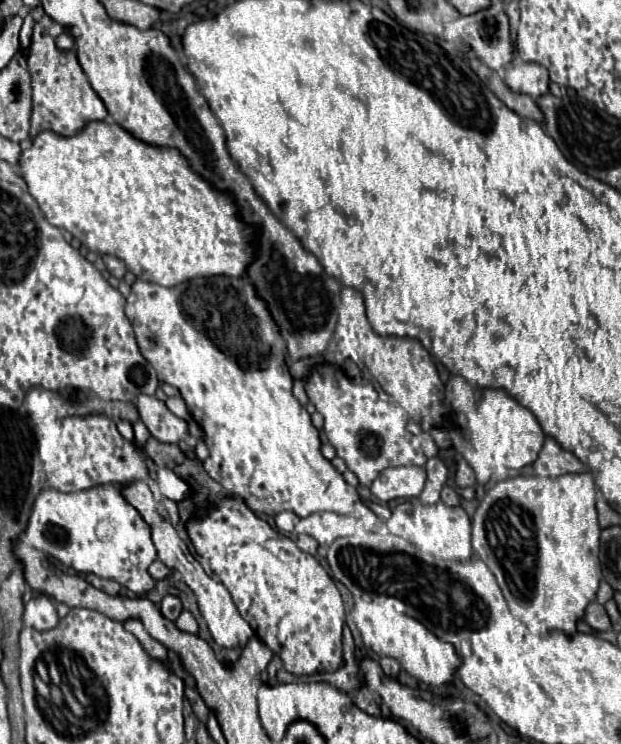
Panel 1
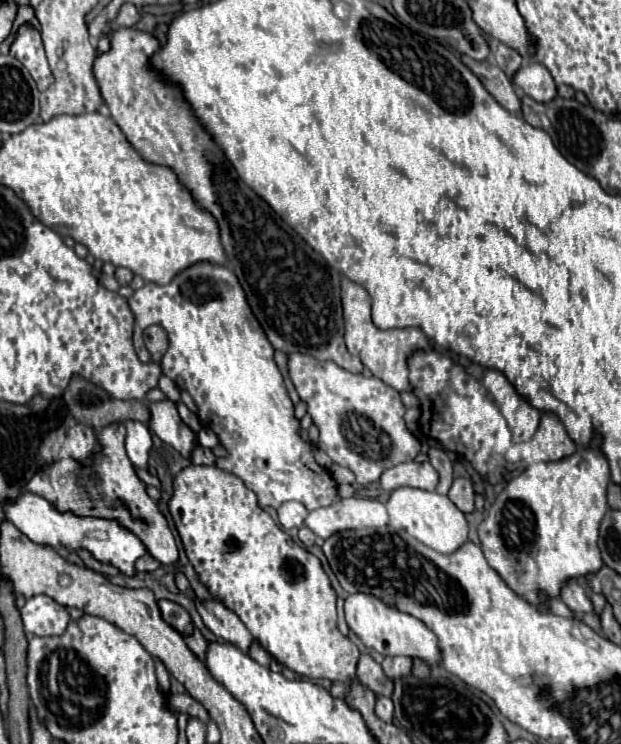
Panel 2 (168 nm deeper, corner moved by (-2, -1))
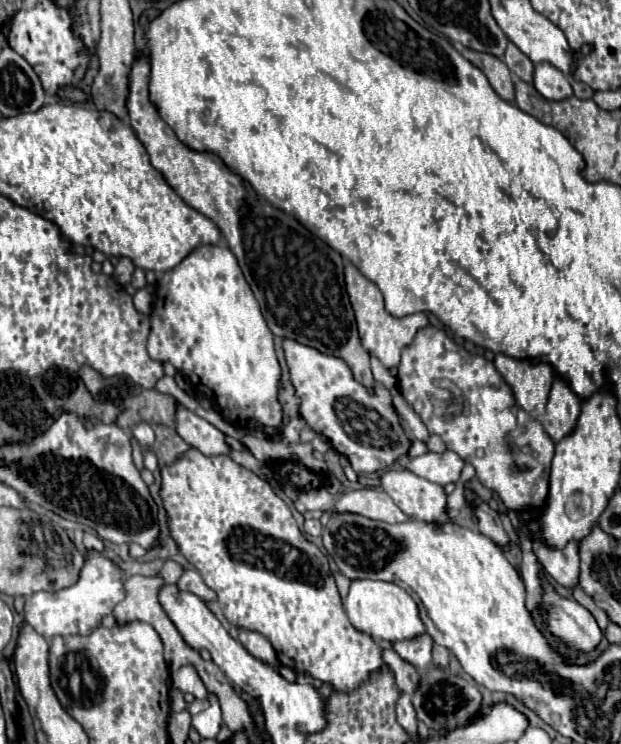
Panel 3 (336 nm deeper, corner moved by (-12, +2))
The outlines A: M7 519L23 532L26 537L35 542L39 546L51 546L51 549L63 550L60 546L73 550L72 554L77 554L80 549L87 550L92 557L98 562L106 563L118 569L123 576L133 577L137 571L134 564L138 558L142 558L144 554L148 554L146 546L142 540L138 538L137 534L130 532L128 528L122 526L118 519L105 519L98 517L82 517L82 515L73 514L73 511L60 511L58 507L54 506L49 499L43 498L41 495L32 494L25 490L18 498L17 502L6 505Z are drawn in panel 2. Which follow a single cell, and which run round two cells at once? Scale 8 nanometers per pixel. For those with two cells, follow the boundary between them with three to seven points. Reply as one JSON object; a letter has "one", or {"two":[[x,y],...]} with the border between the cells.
{"A":"one"}

